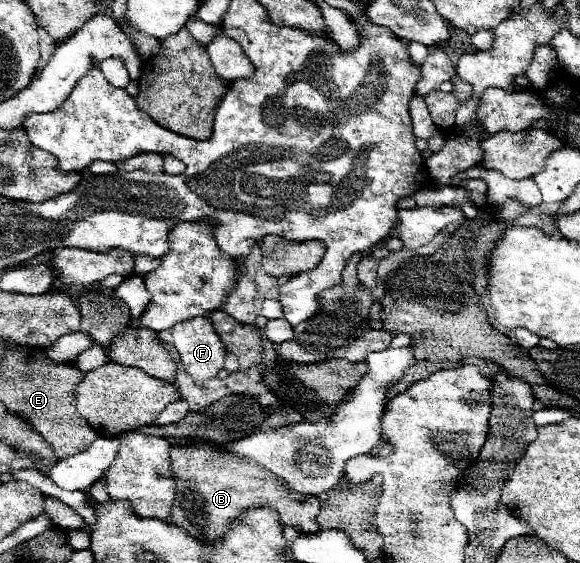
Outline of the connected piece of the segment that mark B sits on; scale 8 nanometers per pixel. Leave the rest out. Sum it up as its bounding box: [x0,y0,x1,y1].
[170,441,320,545]

